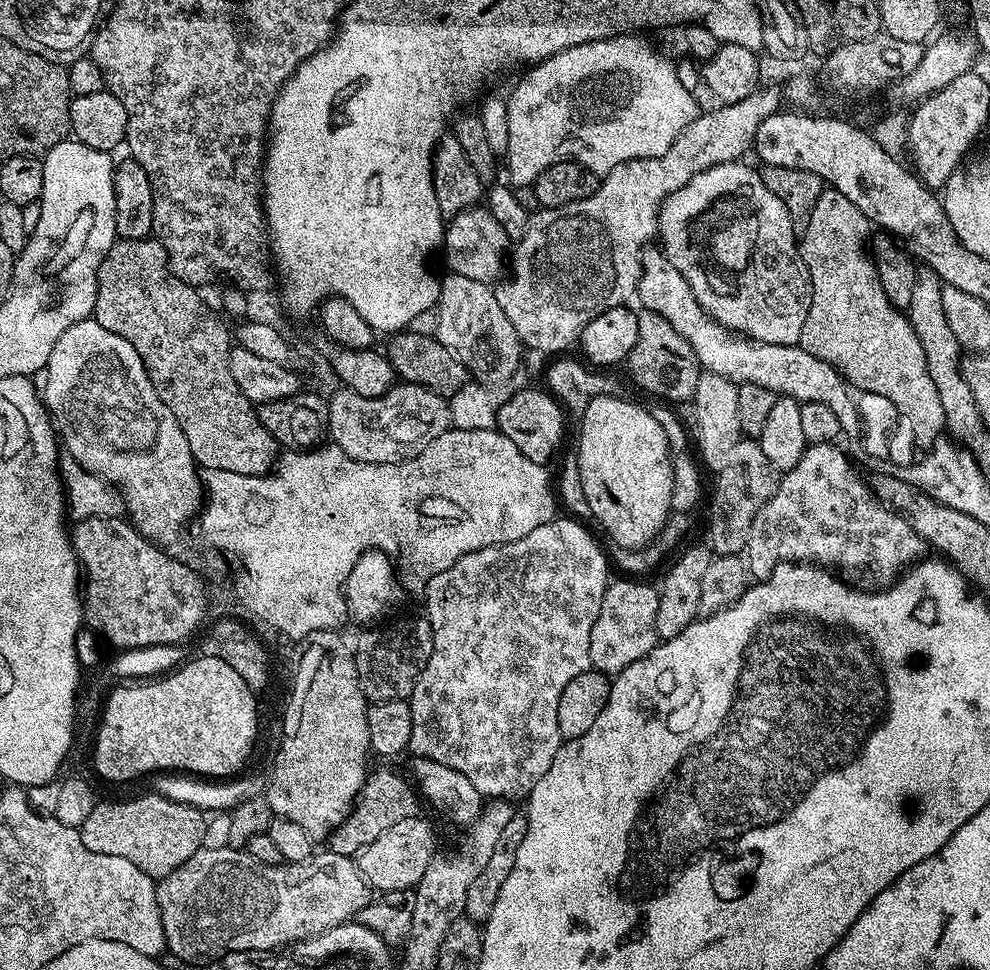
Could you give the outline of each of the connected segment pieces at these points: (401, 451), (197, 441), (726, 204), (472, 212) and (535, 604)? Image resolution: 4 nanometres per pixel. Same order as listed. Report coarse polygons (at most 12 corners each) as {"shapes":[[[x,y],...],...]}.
{"shapes":[[[400,382],[328,400],[331,443],[401,464],[448,431],[448,400]],[[117,239],[94,319],[126,338],[201,469],[267,476],[276,439],[230,328],[159,240]],[[710,166],[660,208],[698,306],[799,345],[798,229],[759,171]],[[487,207],[449,219],[451,273],[490,286],[505,275],[510,241]],[[557,518],[422,593],[408,752],[527,797],[610,583]]]}

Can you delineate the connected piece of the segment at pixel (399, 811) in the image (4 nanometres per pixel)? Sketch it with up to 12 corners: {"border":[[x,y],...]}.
{"border":[[369,771],[352,812],[327,837],[355,857],[394,822],[417,815],[417,789]]}

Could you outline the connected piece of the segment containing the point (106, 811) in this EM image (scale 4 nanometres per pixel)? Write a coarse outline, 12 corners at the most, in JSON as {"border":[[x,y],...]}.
{"border":[[161,796],[97,802],[86,850],[153,878],[204,847],[206,816]]}

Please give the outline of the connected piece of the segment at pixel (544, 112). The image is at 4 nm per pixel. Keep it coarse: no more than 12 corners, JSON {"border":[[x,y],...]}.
{"border":[[636,34],[531,65],[507,97],[513,185],[658,158],[698,115]]}

